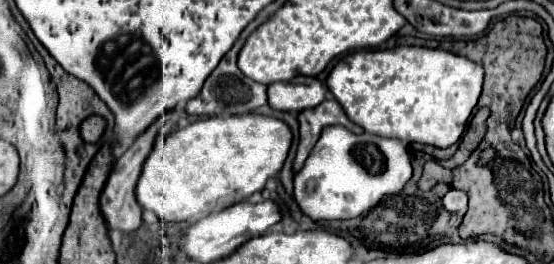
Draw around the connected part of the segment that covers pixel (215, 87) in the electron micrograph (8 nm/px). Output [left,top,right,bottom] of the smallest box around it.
[185,35,267,117]

